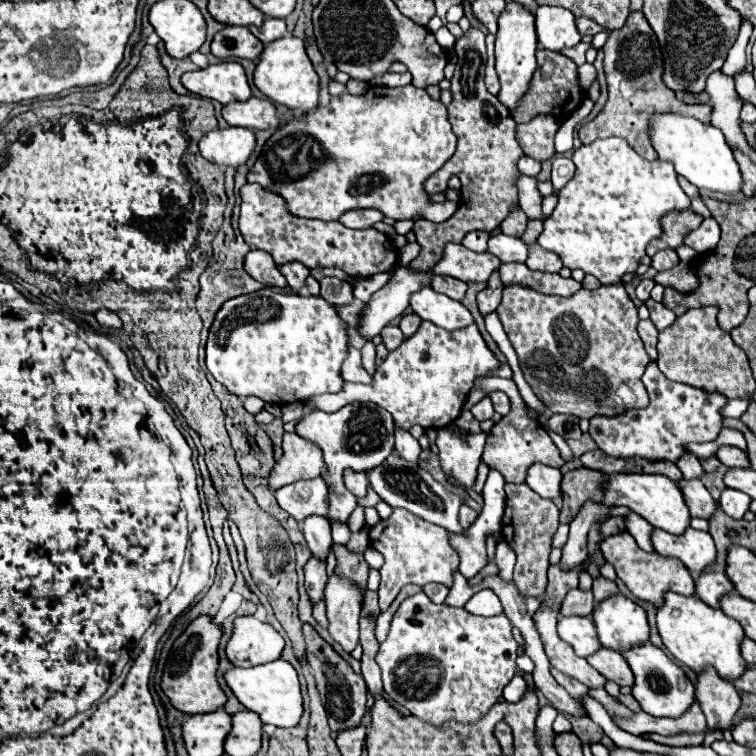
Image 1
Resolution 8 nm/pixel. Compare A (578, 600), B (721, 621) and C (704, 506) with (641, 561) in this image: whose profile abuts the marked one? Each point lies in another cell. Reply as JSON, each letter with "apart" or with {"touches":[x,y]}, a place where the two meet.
{"A":"apart","B":{"touches":[675,593]},"C":"apart"}

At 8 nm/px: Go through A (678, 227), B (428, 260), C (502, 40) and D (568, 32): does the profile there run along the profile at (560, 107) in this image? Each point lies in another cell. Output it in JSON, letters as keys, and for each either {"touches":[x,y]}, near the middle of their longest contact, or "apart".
{"A":"apart","B":{"touches":[513,117]},"C":{"touches":[531,80]},"D":{"touches":[549,49]}}

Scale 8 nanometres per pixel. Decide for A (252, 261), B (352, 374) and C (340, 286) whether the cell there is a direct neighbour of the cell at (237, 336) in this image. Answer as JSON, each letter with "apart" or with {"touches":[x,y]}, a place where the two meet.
{"A":{"touches":[274,288]},"B":{"touches":[343,362]},"C":{"touches":[327,301]}}

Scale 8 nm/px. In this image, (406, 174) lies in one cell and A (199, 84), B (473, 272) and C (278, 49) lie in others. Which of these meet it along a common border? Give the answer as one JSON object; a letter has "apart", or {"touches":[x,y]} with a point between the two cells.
{"A":"apart","B":"apart","C":{"touches":[311,110]}}

